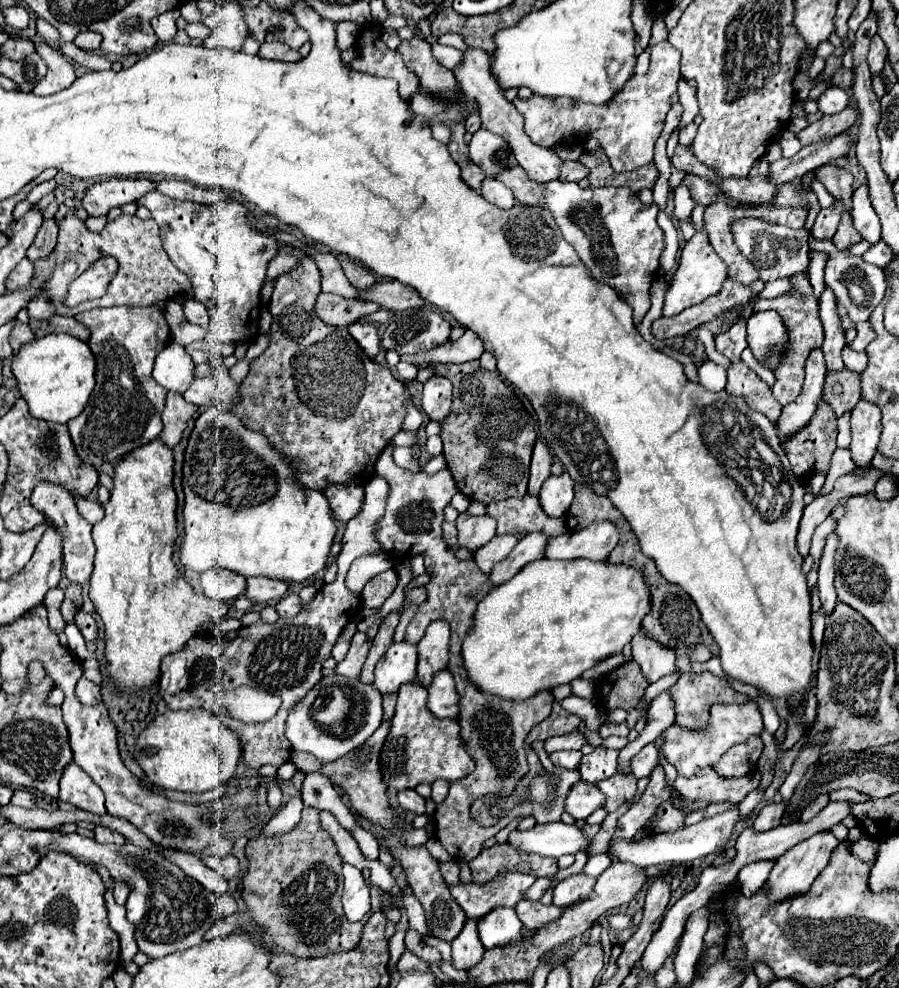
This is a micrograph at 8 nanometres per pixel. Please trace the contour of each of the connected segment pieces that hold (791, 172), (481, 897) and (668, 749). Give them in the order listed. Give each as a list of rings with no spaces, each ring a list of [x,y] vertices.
[[[840,133],[832,141],[818,141],[812,145],[802,147],[794,157],[790,159],[778,159],[770,163],[770,183],[772,185],[782,185],[792,179],[804,177],[808,171],[814,171],[828,161],[842,157],[848,149],[852,147],[852,135],[850,133]]]
[[[516,871],[504,873],[482,885],[460,881],[450,885],[450,893],[470,919],[478,919],[496,907],[514,907],[522,899],[522,891],[526,891],[534,881],[534,875]]]
[[[748,701],[744,705],[714,705],[710,709],[710,725],[700,731],[682,729],[678,723],[668,727],[668,731],[664,733],[666,741],[662,745],[662,753],[678,769],[680,775],[692,777],[698,769],[714,765],[722,757],[722,753],[726,753],[732,745],[746,741],[748,735],[760,735],[760,731],[762,713],[754,701]]]

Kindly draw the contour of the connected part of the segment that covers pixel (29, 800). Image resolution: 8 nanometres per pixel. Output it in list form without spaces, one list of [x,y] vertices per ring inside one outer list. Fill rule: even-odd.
[[[18,789],[18,791],[14,791],[14,795],[12,795],[12,801],[10,801],[12,805],[20,805],[20,807],[26,807],[26,809],[30,809],[30,807],[36,807],[36,799],[28,793],[28,791],[22,791],[22,789]]]

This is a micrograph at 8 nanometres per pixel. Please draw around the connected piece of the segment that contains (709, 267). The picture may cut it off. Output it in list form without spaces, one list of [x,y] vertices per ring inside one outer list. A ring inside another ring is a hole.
[[[706,231],[696,233],[682,249],[680,265],[678,265],[678,269],[670,281],[670,287],[666,291],[662,315],[674,317],[692,305],[698,305],[700,301],[704,301],[718,289],[722,289],[722,283],[724,283],[724,263],[720,261],[720,257],[716,257],[716,251],[712,249],[712,245],[708,241],[708,233]]]

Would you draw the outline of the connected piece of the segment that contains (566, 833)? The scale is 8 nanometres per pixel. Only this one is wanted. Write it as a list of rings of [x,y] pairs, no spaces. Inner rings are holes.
[[[562,821],[536,825],[530,831],[512,831],[510,841],[512,847],[522,853],[534,853],[544,857],[562,857],[588,853],[592,847],[592,839],[584,837],[584,831],[574,825],[566,825]]]

